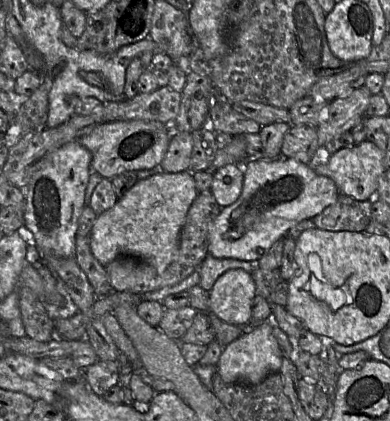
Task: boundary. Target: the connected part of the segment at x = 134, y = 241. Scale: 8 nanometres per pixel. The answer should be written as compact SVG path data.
M158 172L137 182L117 200L116 204L99 214L91 229L90 248L104 267L116 258L132 257L163 272L176 259L179 241L190 205L198 195L193 172Z

